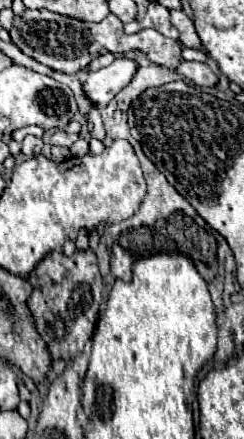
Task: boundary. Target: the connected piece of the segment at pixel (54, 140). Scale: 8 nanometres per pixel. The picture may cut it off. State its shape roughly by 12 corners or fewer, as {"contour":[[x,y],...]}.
{"contour":[[57,130],[51,146],[71,146],[79,136]]}

